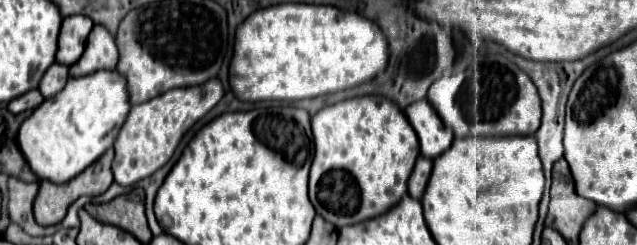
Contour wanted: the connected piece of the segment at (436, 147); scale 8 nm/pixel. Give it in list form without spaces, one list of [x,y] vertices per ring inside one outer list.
[[[426,99],[408,105],[404,113],[420,139],[420,149],[424,157],[436,159],[452,145],[452,131],[444,127],[438,113]]]

